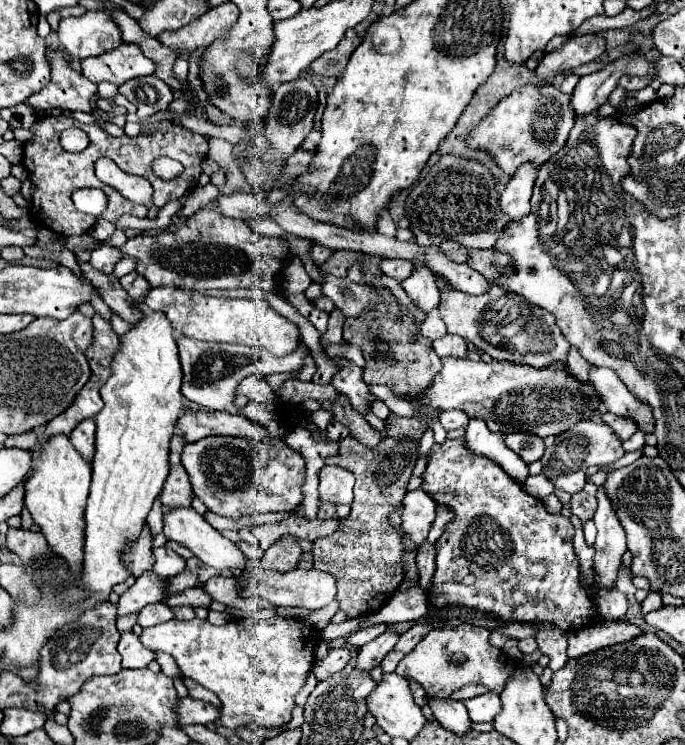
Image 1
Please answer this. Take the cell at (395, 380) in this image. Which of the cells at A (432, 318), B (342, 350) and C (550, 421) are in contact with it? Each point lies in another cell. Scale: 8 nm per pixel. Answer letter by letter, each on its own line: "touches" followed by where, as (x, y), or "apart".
A: touches (420, 332)
B: touches (360, 349)
C: touches (431, 384)

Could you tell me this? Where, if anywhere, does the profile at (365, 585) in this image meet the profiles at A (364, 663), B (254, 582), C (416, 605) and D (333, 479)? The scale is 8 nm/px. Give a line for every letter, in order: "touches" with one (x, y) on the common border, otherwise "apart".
A: apart
B: touches (332, 575)
C: touches (381, 605)
D: touches (353, 476)

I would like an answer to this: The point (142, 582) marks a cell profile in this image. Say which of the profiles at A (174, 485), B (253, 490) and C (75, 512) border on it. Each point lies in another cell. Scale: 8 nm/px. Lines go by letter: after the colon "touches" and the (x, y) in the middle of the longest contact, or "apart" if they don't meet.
A: apart
B: apart
C: apart

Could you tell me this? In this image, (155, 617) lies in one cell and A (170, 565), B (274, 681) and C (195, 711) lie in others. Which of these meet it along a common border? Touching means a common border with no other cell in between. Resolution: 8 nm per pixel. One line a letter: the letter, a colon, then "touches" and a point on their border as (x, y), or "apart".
A: apart
B: touches (158, 623)
C: apart

